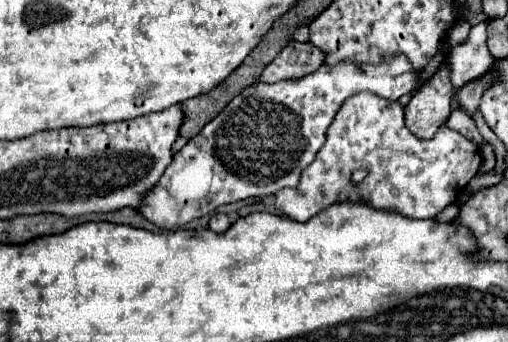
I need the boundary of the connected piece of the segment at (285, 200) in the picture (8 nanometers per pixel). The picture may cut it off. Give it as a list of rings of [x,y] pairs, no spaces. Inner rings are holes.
[[[359,92],[355,96],[349,96],[343,102],[341,110],[337,112],[333,124],[329,126],[327,142],[317,152],[317,158],[313,160],[313,164],[309,164],[301,172],[297,188],[279,190],[279,202],[277,202],[277,194],[275,194],[275,208],[281,214],[291,216],[293,220],[307,222],[317,212],[321,212],[323,208],[327,208],[339,200],[365,198],[373,208],[397,210],[399,214],[403,214],[407,218],[419,218],[419,220],[435,218],[443,208],[447,208],[451,202],[457,200],[459,192],[477,174],[483,158],[481,158],[479,148],[473,142],[469,142],[463,134],[451,130],[447,124],[443,124],[431,140],[417,138],[405,126],[403,118],[401,118],[401,110],[403,110],[403,106],[399,102],[379,98],[371,92]],[[357,168],[369,170],[369,176],[359,186],[353,186],[353,184],[349,184],[349,176]]]

